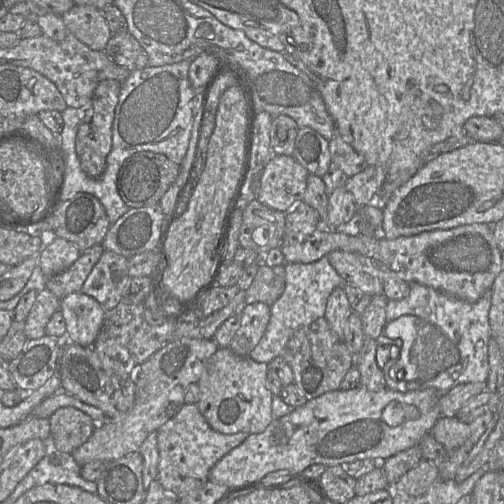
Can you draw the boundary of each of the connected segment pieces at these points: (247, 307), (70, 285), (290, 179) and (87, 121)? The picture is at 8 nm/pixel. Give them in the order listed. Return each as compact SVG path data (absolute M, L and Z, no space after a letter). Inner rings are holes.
M262 302L244 303L237 313L240 314L241 324L229 348L237 355L249 356L266 331L271 306Z
M96 244L83 251L79 258L67 269L48 277L46 288L59 299L70 293L80 292L103 251L102 244Z
M273 155L257 177L256 198L275 210L288 212L304 199L309 174L293 156Z
M115 79L99 82L89 104L81 111L82 122L76 135L76 153L83 171L92 178L100 177L106 169L106 158L112 148L112 127L122 83Z

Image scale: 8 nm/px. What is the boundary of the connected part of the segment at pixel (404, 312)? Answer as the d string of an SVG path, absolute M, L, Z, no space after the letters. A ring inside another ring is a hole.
M418 283L410 284L410 293L406 298L401 300L388 300L384 329L382 330L381 335L376 339L379 347L389 348L391 351L391 353L388 352L388 359L390 358L390 354L394 357L394 363L388 369L387 378L385 378L386 387L399 392L433 388L440 393L444 393L460 384L486 382L489 376L488 344L491 338L491 328L489 324L490 307L491 292L487 292L476 302L468 302Z

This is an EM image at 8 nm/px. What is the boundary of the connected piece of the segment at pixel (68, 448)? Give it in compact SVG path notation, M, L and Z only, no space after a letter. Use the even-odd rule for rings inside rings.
M73 407L58 409L49 423L51 451L60 455L71 455L88 441L96 428L88 415Z

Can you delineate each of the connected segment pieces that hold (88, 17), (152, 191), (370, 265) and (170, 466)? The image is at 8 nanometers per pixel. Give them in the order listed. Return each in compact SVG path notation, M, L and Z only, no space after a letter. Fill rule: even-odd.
M74 5L62 19L68 31L90 49L105 50L112 34L101 10L89 5Z
M140 151L129 157L118 173L117 190L130 208L141 208L159 203L160 199L175 182L180 172L180 164L167 156L151 151Z
M341 250L332 251L327 256L346 284L372 297L383 295L381 270L371 258Z
M184 404L179 412L157 430L158 480L171 495L180 499L209 481L212 467L231 450L241 445L248 433L223 434L211 428L197 404Z

